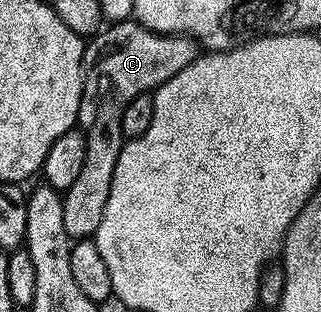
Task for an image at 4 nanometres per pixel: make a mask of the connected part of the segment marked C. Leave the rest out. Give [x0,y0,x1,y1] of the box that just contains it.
[61,18,198,241]

